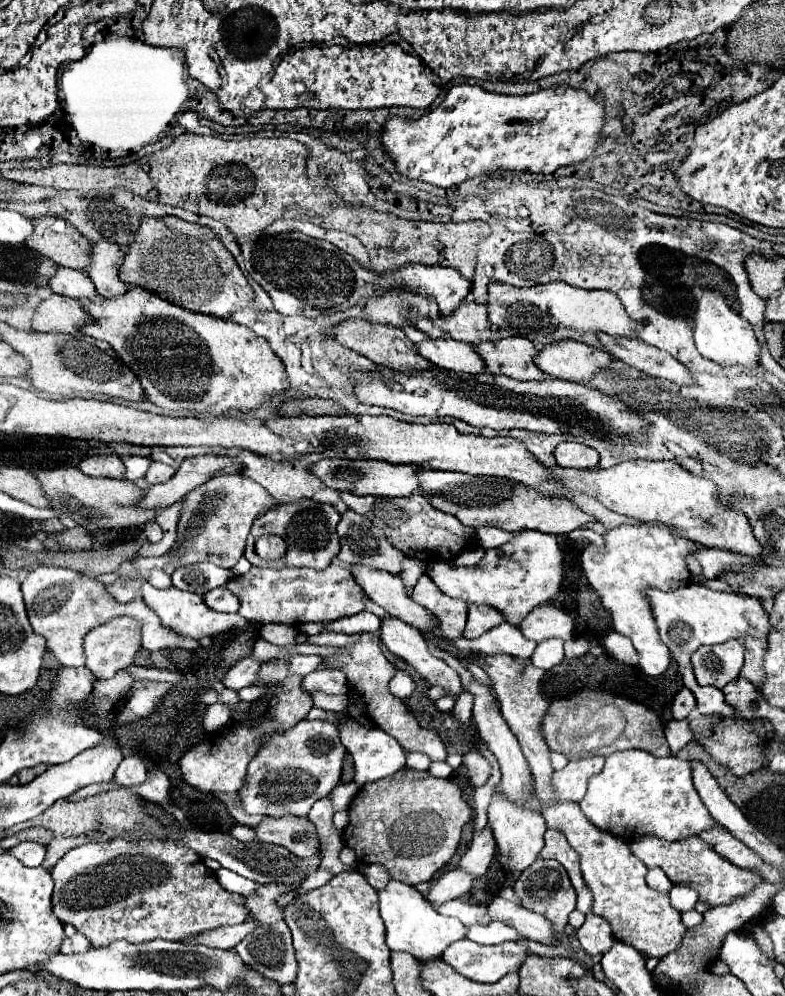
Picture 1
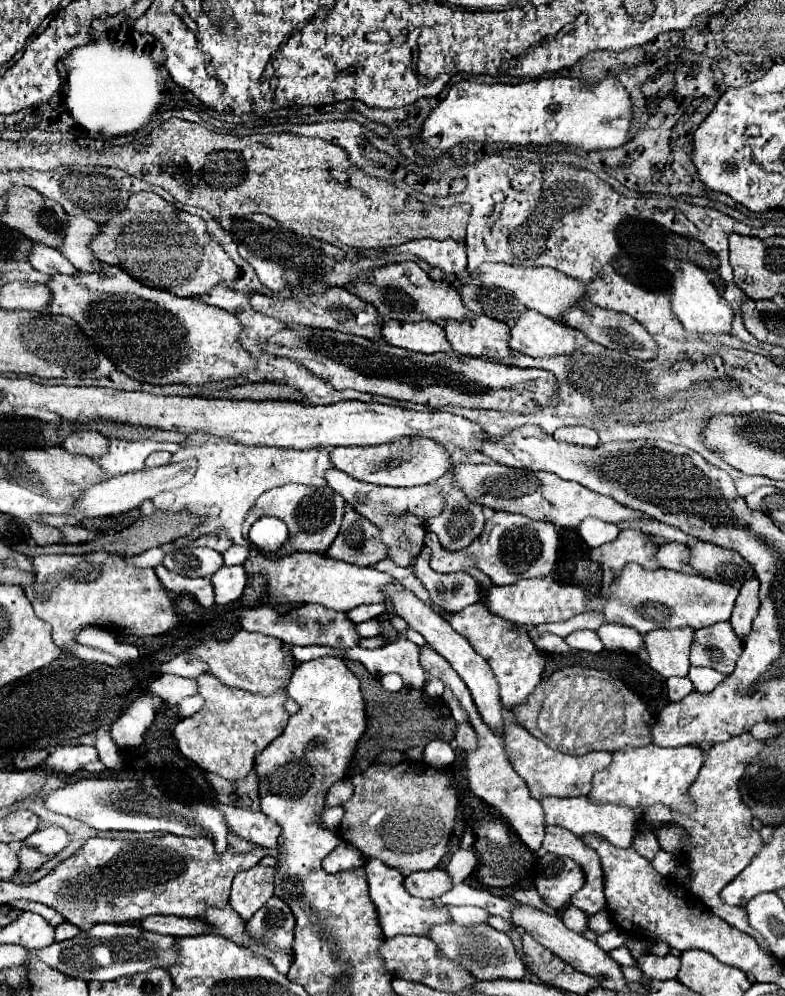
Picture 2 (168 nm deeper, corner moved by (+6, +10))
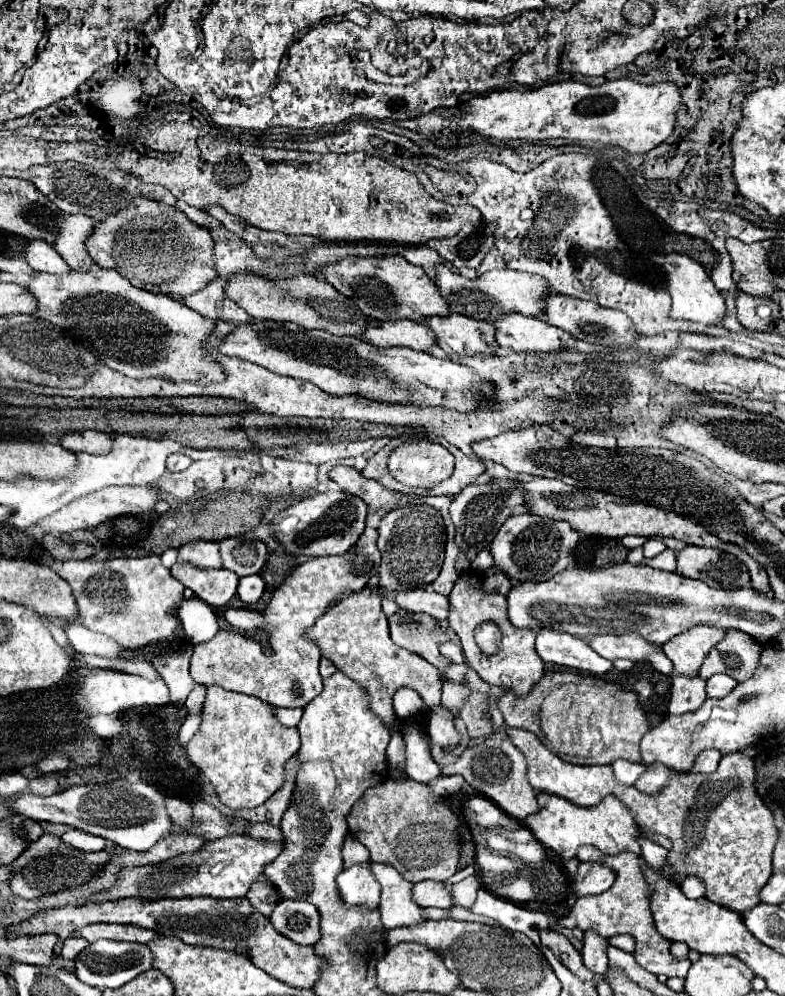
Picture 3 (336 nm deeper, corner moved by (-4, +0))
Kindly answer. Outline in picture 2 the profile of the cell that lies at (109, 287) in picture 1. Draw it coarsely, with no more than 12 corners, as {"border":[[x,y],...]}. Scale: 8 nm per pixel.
{"border":[[70,217],[60,253],[80,271],[98,273],[88,247],[98,223]]}

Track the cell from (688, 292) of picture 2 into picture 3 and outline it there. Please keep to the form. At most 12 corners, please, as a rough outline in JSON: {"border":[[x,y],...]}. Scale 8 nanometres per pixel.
{"border":[[668,253],[672,319],[720,325],[724,297],[688,255]]}

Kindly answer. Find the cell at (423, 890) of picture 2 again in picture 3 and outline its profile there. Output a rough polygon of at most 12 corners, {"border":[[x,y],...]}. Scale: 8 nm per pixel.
{"border":[[420,881],[412,899],[420,907],[452,907],[446,883]]}

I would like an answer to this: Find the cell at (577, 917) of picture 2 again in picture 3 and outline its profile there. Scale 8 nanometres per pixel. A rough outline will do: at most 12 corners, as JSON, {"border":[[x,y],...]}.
{"border":[[592,931],[584,939],[584,965],[604,975],[608,941]]}

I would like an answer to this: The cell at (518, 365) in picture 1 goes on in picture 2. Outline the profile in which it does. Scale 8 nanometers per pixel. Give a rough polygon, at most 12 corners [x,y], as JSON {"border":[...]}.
{"border":[[486,315],[446,321],[454,351],[492,361],[516,353],[508,325]]}

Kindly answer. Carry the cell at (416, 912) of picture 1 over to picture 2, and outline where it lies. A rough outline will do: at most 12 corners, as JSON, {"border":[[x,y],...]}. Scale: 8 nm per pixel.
{"border":[[366,863],[370,899],[386,937],[428,935],[452,921],[404,889],[398,869]]}

